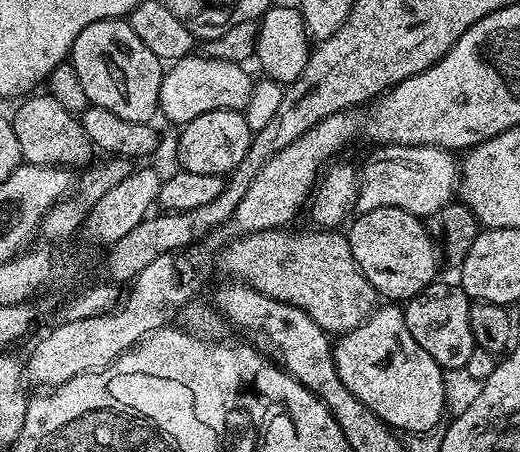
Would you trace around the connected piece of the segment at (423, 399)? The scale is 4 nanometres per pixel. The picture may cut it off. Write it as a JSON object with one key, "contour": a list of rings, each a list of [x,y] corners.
{"contour":[[[378,305],[363,324],[340,335],[333,348],[333,359],[339,380],[394,431],[406,430],[409,436],[420,436],[442,425],[446,371],[415,344],[415,336],[407,332],[405,311],[400,305]]]}

